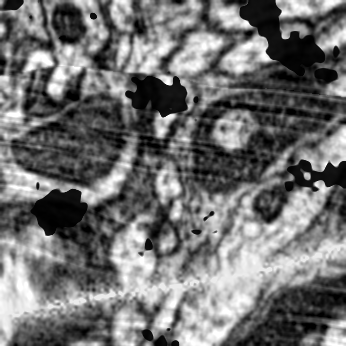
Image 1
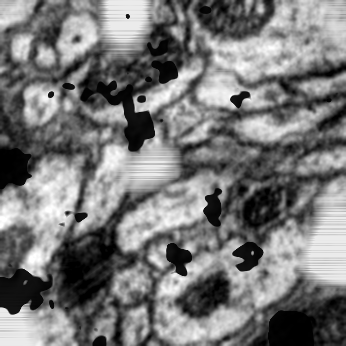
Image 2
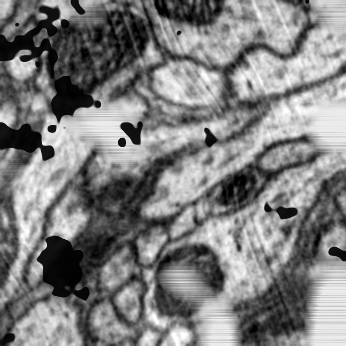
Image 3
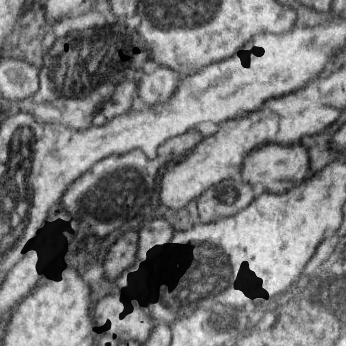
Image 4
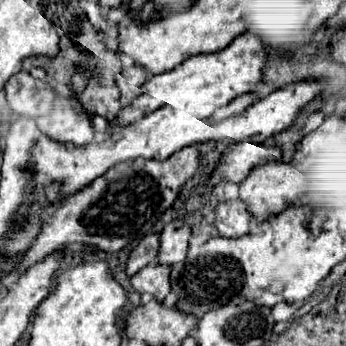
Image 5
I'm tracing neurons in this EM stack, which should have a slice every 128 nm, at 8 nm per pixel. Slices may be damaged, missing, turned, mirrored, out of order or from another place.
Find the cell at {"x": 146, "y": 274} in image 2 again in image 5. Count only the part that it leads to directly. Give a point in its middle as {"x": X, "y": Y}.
{"x": 146, "y": 253}

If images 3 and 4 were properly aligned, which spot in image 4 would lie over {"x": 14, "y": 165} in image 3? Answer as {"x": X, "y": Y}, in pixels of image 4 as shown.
{"x": 16, "y": 165}

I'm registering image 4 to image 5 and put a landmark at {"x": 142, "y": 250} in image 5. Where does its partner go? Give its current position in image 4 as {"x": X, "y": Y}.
{"x": 130, "y": 241}

